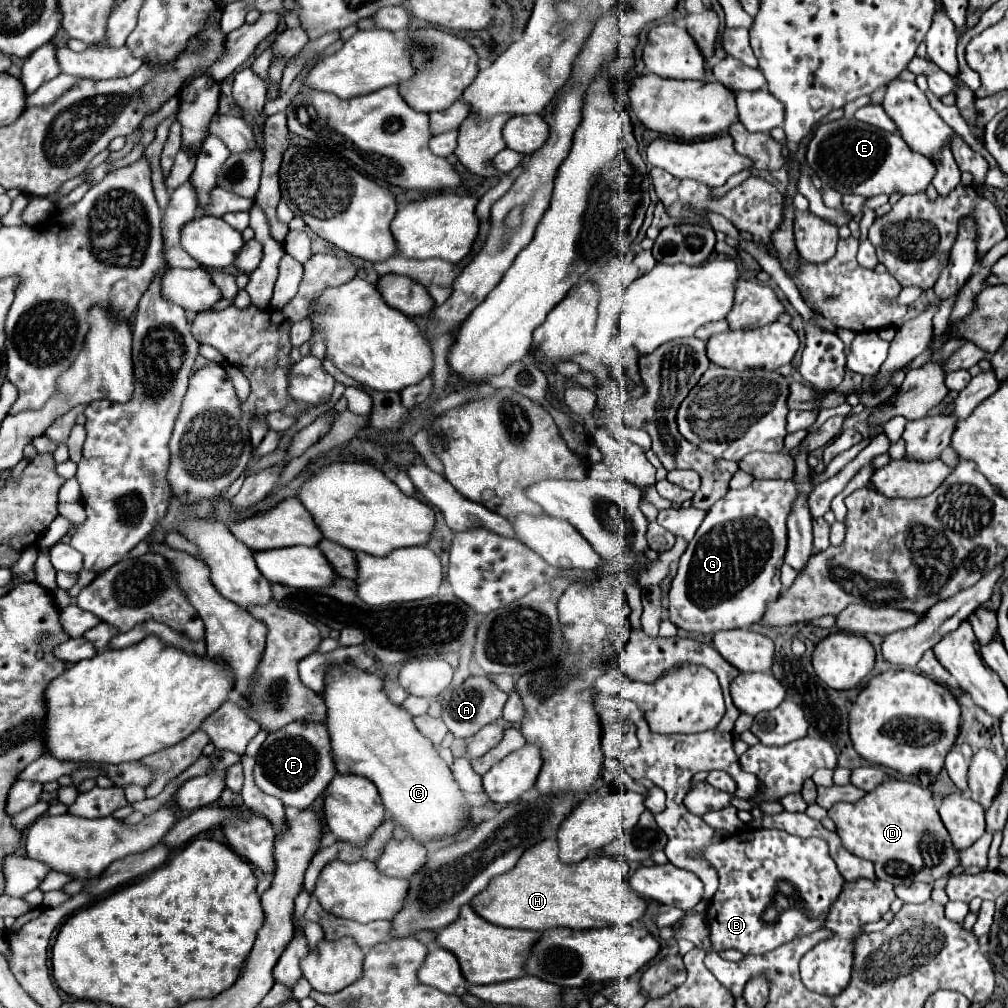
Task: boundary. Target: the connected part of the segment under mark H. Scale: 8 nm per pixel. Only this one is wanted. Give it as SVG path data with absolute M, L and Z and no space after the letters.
M545 839L527 849L519 863L501 877L491 881L491 887L471 901L471 907L483 919L513 929L547 931L551 927L567 929L601 929L609 925L631 925L647 913L649 901L635 895L627 883L627 863L619 857L591 855L577 865L559 861L555 839Z

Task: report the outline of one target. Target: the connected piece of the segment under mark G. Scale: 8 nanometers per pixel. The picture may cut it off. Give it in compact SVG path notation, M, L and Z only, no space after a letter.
M755 479L745 489L729 489L703 519L689 549L681 555L669 591L669 621L699 635L759 623L763 607L781 591L779 569L787 549L787 515L795 501L793 479Z

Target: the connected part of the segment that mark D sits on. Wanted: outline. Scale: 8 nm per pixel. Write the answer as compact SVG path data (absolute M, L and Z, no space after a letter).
M887 779L873 791L865 793L855 803L845 803L845 801L835 803L829 809L829 817L837 827L837 835L841 837L843 847L853 855L871 861L875 865L875 875L879 875L879 879L887 883L893 885L907 885L917 881L935 883L939 877L947 877L949 871L959 865L959 853L955 851L951 837L939 819L931 791L917 783Z

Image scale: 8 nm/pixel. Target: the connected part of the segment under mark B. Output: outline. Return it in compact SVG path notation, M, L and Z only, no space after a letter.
M753 829L743 837L729 835L709 845L705 857L719 873L719 889L709 909L713 951L737 949L763 955L795 937L823 929L829 907L845 883L823 839L799 839L779 829Z

